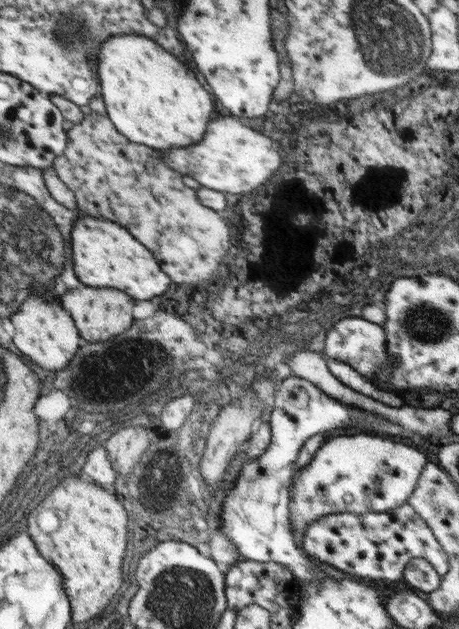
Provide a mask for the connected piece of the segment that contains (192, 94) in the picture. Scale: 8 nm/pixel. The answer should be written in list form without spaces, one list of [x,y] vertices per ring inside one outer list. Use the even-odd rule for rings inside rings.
[[[136,33],[108,38],[102,44],[99,62],[107,115],[128,140],[170,150],[196,144],[204,138],[214,112],[214,100],[198,82],[191,64],[168,52],[152,37]]]

